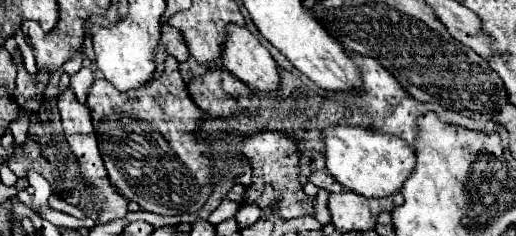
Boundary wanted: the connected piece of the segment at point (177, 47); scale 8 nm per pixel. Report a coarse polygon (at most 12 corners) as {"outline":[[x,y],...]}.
{"outline":[[170,25],[162,27],[158,71],[168,55],[178,63],[188,61],[190,53],[182,33]]}

